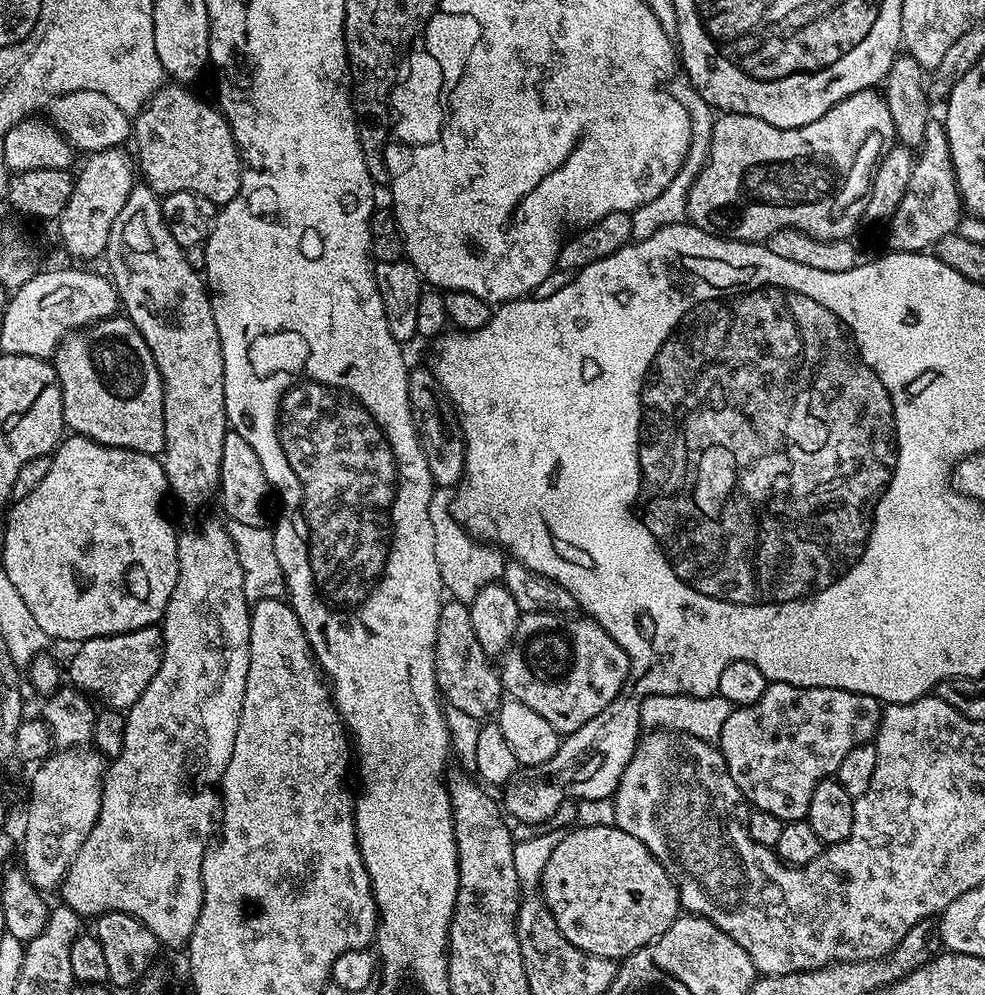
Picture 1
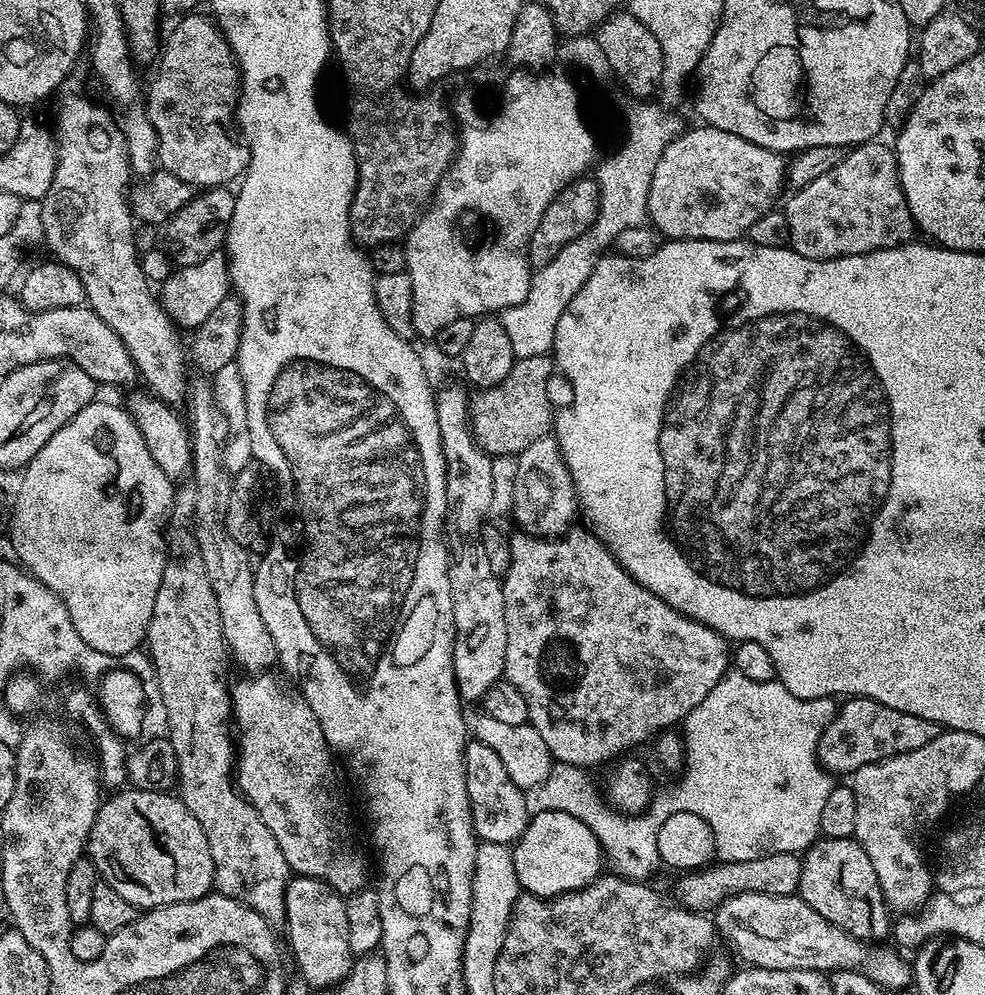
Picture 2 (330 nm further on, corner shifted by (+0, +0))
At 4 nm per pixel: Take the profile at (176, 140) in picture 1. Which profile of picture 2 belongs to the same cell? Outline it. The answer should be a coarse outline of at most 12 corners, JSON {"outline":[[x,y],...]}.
{"outline":[[181,15],[146,103],[159,167],[207,190],[248,166],[236,58]]}

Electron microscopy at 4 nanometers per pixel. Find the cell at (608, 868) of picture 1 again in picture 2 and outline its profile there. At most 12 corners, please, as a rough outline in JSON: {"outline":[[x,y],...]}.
{"outline":[[794,852],[688,870],[679,907],[711,913],[743,892],[794,896],[802,860]]}

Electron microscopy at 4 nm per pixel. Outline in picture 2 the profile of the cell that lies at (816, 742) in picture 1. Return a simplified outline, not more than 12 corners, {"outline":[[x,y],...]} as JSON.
{"outline":[[845,699],[820,735],[829,773],[855,774],[940,735],[941,725]]}

